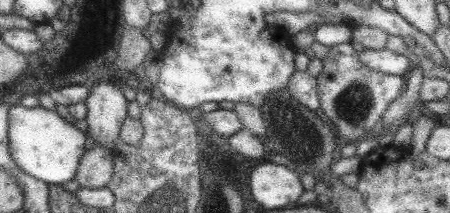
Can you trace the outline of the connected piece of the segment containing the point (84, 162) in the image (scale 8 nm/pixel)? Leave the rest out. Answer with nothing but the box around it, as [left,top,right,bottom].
[73,146,115,188]

